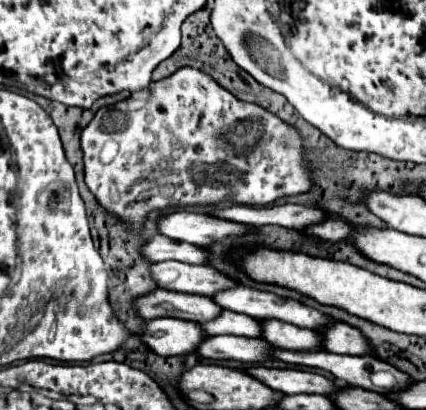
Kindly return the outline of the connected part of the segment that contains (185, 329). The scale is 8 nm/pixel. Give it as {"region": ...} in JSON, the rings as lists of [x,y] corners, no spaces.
{"region":[[[174,317],[152,319],[144,323],[140,333],[140,341],[154,351],[156,355],[170,357],[170,355],[186,355],[192,353],[198,343],[204,339],[202,327],[192,321],[182,321]]]}

